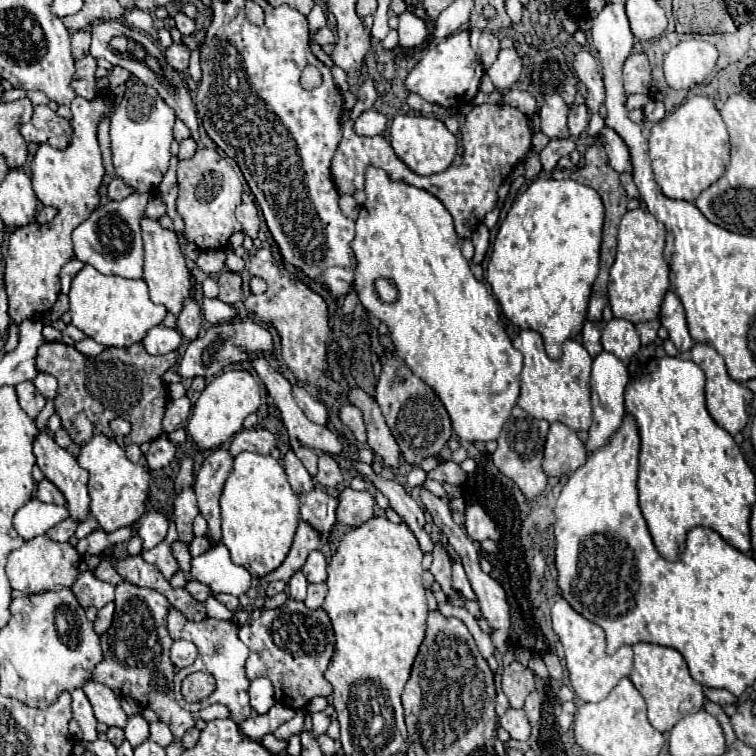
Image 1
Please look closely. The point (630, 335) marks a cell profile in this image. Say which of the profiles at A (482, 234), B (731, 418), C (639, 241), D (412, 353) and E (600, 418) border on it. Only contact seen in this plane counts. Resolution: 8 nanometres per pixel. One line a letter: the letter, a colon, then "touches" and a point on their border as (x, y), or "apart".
A: apart
B: apart
C: touches (626, 319)
D: apart
E: touches (615, 356)

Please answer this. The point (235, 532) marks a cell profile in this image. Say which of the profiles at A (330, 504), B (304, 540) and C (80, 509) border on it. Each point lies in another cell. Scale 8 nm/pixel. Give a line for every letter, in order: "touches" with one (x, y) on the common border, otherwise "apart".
A: touches (299, 507)
B: touches (287, 554)
C: apart

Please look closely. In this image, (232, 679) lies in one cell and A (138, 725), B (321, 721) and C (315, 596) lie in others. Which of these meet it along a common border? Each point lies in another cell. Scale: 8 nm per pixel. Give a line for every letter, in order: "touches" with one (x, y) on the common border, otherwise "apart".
A: apart
B: apart
C: apart

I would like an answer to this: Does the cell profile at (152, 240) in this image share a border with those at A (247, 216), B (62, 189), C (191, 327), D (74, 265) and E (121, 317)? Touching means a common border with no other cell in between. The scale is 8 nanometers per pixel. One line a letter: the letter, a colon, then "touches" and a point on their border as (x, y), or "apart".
A: apart
B: apart
C: touches (183, 306)
D: apart
E: touches (150, 297)

